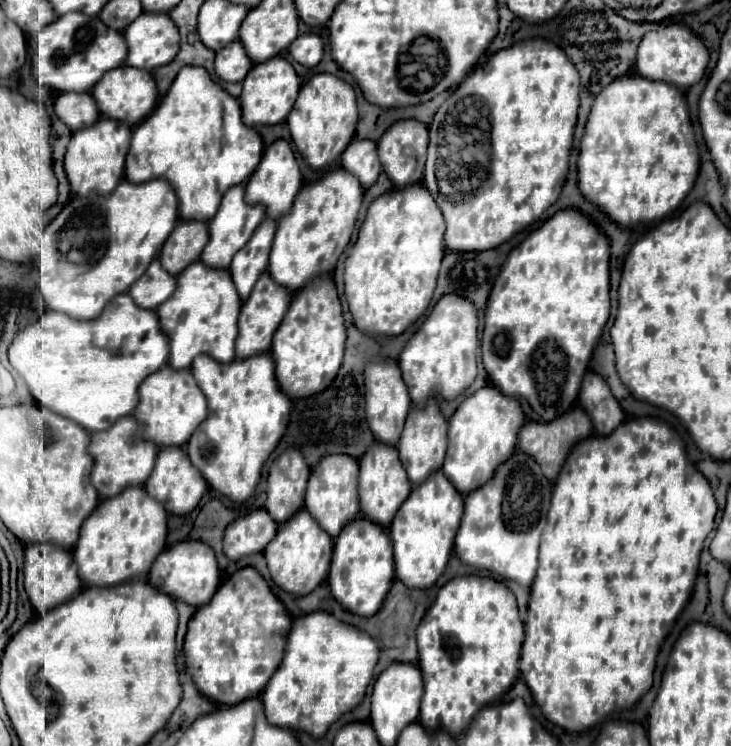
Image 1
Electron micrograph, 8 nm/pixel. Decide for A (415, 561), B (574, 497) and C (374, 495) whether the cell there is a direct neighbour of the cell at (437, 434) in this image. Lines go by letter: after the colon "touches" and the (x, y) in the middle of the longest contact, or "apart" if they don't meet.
A: touches (427, 478)
B: apart
C: touches (404, 467)

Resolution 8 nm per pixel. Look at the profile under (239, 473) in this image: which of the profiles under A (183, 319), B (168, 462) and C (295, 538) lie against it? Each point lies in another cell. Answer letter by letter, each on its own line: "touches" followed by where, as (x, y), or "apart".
A: touches (212, 359)
B: touches (196, 468)
C: apart

